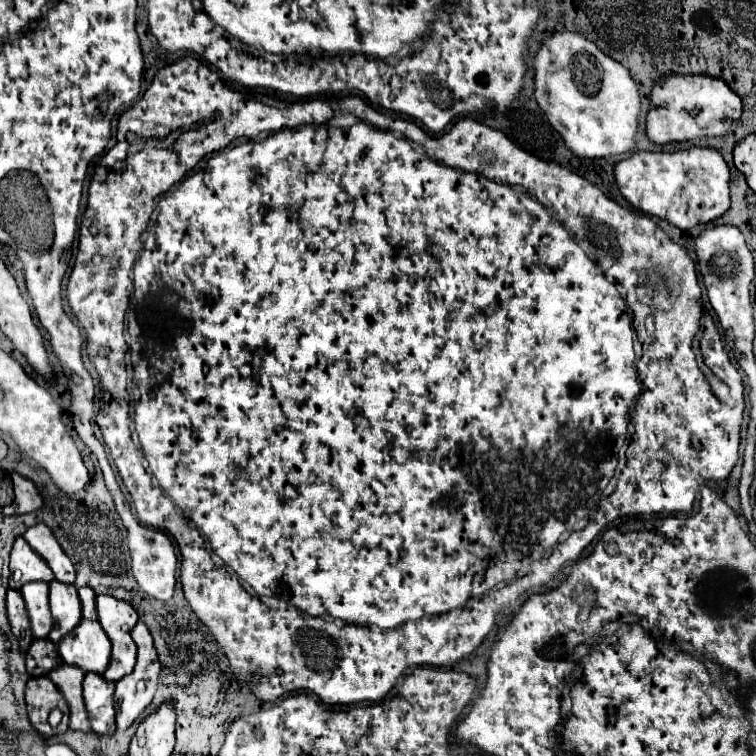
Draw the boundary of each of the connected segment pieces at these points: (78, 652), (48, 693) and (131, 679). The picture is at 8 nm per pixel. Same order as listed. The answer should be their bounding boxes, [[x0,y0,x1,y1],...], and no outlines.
[[58,588,110,674],[26,676,68,738],[114,622,160,730]]

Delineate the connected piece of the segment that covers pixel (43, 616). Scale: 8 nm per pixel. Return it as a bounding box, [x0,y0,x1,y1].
[20,582,52,638]

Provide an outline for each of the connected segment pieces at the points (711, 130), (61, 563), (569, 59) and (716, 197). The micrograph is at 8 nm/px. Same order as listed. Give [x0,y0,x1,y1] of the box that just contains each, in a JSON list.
[[646,76,742,146],[24,524,76,584],[534,32,642,158],[614,148,730,230]]

